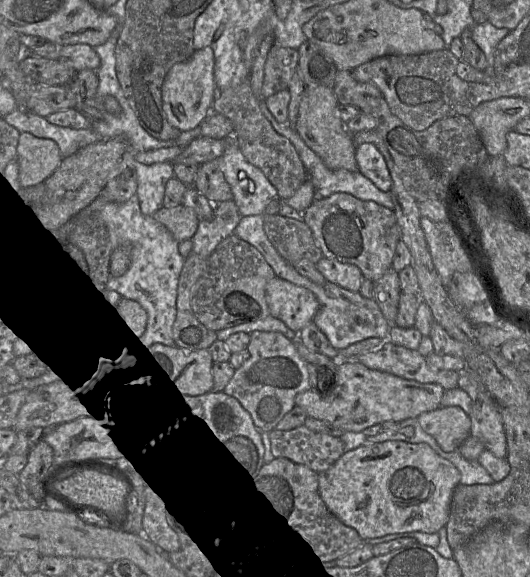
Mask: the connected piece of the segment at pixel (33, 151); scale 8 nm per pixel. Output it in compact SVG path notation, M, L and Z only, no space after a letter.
M20 133L16 147L19 162L19 185L32 186L47 179L60 165L63 157L52 139Z

